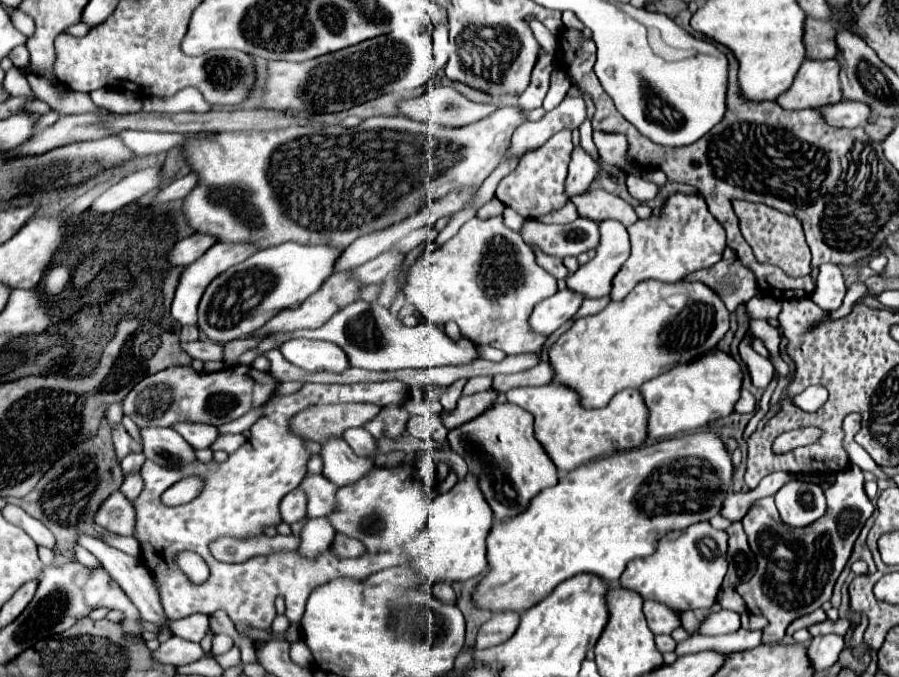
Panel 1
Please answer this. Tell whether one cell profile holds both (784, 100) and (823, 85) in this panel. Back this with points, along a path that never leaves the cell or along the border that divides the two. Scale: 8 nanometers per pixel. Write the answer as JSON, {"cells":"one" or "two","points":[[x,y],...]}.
{"cells":"one","points":[[805,94]]}

